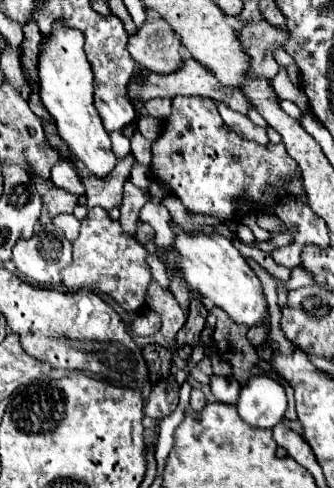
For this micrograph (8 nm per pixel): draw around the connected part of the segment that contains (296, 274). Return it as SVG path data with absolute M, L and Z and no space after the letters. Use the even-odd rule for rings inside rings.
M296 267L296 269L292 269L290 279L284 283L284 289L286 291L292 291L292 289L298 289L298 287L304 287L304 285L316 285L316 281L308 279L308 275L304 273L304 269Z

